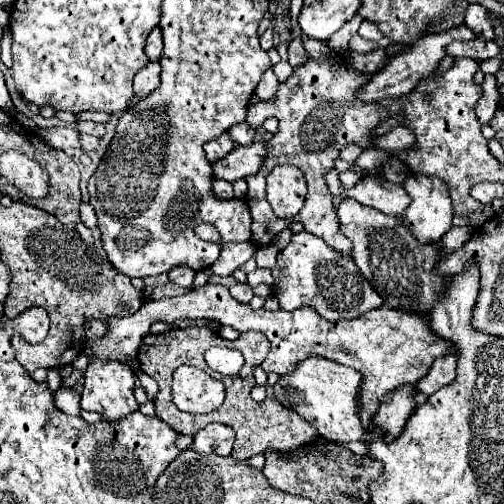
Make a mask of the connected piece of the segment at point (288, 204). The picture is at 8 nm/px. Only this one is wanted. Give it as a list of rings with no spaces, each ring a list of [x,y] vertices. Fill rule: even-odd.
[[[279,165],[267,175],[267,199],[277,217],[291,219],[303,207],[307,183],[299,167]]]

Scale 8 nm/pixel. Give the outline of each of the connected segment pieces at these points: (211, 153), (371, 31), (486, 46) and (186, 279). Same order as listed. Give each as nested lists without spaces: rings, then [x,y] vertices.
[[[223,133],[223,135],[219,135],[217,139],[205,143],[205,153],[207,153],[207,159],[209,159],[211,163],[217,161],[219,157],[225,157],[231,149],[233,149],[233,141],[231,141],[229,133]]]
[[[363,21],[361,27],[359,27],[359,35],[365,37],[365,39],[373,39],[373,41],[379,41],[383,37],[383,33],[377,29],[375,23],[371,21]]]
[[[473,39],[473,41],[453,41],[447,47],[451,57],[471,57],[477,63],[487,61],[491,57],[497,57],[499,47],[495,41],[483,41],[483,39]]]
[[[177,265],[175,269],[171,269],[171,273],[169,273],[169,279],[171,279],[175,285],[183,287],[183,289],[191,289],[191,285],[193,285],[193,279],[195,279],[195,271],[187,269],[185,265]]]

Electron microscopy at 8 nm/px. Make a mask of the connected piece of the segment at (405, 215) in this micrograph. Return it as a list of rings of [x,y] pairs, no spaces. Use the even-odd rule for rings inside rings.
[[[409,175],[403,185],[413,201],[409,209],[405,209],[399,215],[399,221],[403,221],[403,225],[417,237],[419,243],[439,243],[441,237],[451,229],[451,219],[453,219],[447,185],[437,177],[427,177],[427,175]]]

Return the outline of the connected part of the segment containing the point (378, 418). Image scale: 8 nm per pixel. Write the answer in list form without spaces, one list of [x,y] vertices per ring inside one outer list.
[[[403,385],[383,397],[379,411],[373,419],[373,425],[377,425],[379,429],[383,429],[387,433],[385,435],[387,443],[399,437],[399,433],[403,431],[403,427],[407,423],[407,417],[417,407],[417,403],[413,399],[415,393],[417,393],[415,385]]]

